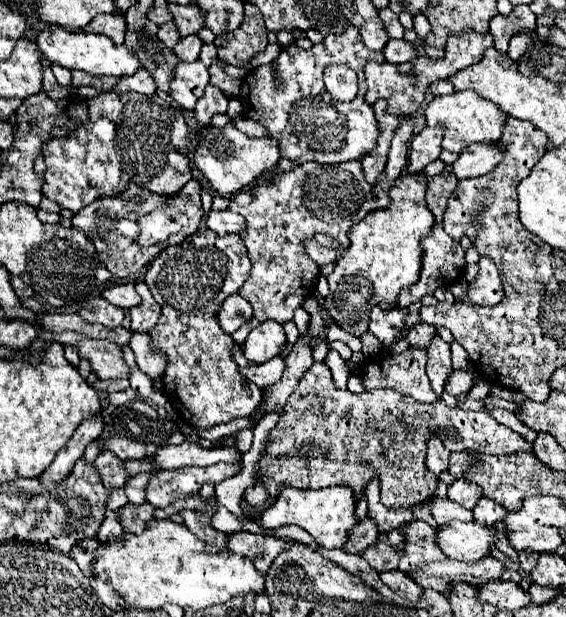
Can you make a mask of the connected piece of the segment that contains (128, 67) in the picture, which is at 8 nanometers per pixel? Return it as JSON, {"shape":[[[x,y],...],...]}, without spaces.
{"shape":[[[48,25],[38,33],[38,49],[50,59],[50,63],[60,63],[62,67],[68,69],[82,69],[92,75],[132,75],[140,69],[140,63],[134,55],[124,45],[114,45],[112,39],[106,39],[106,35],[96,35],[96,33],[86,33],[86,31],[68,31],[64,27]]]}

